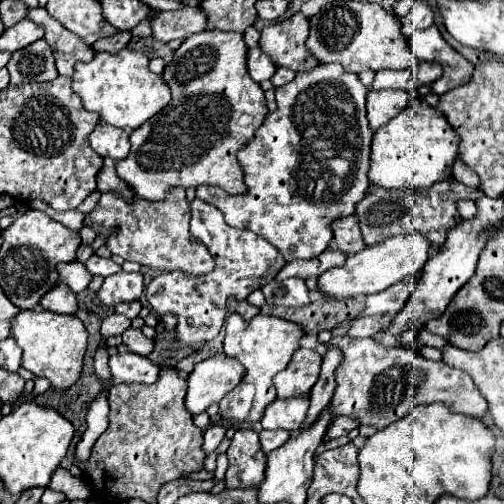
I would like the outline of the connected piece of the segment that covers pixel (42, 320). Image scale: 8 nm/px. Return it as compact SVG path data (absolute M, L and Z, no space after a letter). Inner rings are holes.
M21 310L11 320L11 332L23 350L23 368L47 378L51 388L67 390L79 380L87 348L87 330L75 314L55 314L47 310Z

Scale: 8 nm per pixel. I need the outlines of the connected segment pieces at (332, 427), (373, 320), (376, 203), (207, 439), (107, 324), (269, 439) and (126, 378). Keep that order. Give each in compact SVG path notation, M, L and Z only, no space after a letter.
M335 418L331 420L325 436L323 436L323 442L327 442L329 438L339 438L339 436L345 436L349 434L351 430L355 428L355 422L351 422L351 418Z
M363 316L363 318L351 320L347 334L351 338L369 338L369 336L375 336L382 328L382 316Z
M455 178L431 186L431 190L379 190L369 188L365 198L355 206L355 216L359 218L359 228L367 246L385 242L391 236L419 232L431 246L443 246L447 232L457 226L457 202L459 200L477 200L483 192L479 188L467 188Z
M215 424L209 426L209 428L203 432L203 446L201 446L201 450L203 450L205 454L215 452L215 448L221 444L223 436L225 436L225 428L223 428L223 426L215 426Z
M111 314L111 316L107 316L107 318L103 320L103 324L101 324L101 336L103 336L103 338L117 336L117 334L121 334L125 328L129 328L129 326L131 326L131 322L127 322L127 318L123 318L123 316L119 316L119 314Z
M261 430L259 432L259 442L265 454L273 452L275 448L283 446L289 440L289 432L287 430Z
M133 352L111 356L109 370L115 382L125 384L153 384L159 374L159 366L155 366L149 358Z

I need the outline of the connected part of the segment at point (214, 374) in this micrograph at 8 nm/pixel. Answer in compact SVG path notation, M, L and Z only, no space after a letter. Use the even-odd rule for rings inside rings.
M225 354L211 356L195 364L187 382L185 410L193 416L205 412L211 404L217 404L227 392L231 392L239 378L243 376L243 366Z

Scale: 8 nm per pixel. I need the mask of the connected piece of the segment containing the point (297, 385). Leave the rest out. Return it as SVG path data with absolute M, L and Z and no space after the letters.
M297 348L293 352L293 358L291 358L289 366L273 378L277 398L305 396L319 378L321 360L323 358L315 350Z

